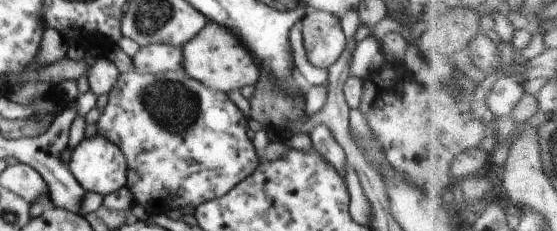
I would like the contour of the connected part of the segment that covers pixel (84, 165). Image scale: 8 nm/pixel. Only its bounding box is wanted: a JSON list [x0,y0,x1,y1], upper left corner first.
[68,137,127,196]

